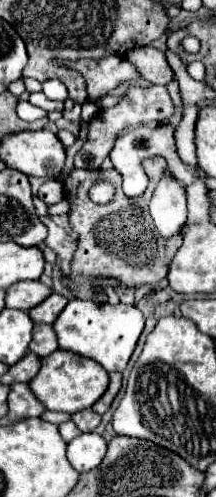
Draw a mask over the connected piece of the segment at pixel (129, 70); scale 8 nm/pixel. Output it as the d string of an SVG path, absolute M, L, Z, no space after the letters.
M107 56L103 60L79 60L79 62L69 62L69 66L85 76L91 102L105 96L119 82L139 76L135 66L127 62L127 58L119 56Z

